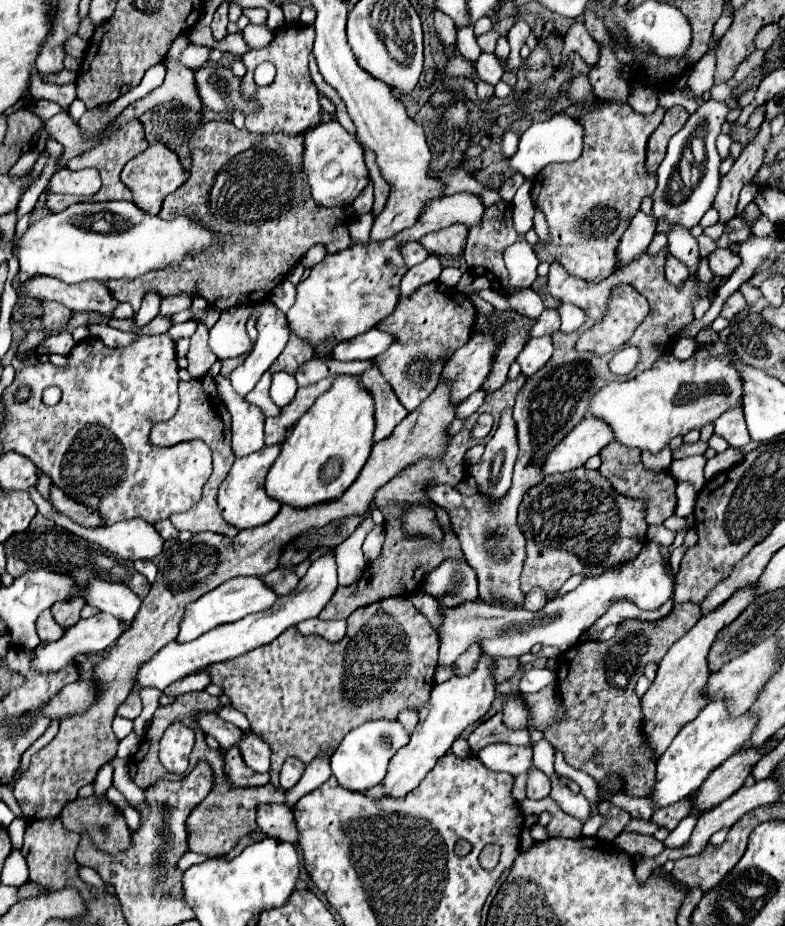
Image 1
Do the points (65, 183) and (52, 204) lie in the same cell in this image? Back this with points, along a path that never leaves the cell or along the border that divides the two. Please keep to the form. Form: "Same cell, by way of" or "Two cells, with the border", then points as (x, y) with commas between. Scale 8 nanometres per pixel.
Two cells, with the border (47, 192), (64, 195), (75, 195), (78, 197), (93, 197)

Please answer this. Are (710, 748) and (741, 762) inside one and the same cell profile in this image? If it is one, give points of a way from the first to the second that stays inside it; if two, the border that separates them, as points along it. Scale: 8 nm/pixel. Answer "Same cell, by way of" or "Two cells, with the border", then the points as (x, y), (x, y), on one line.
Two cells, with the border (692, 795), (702, 787), (707, 776), (710, 776), (710, 773), (715, 771), (715, 768), (718, 768), (725, 760), (728, 760), (733, 754), (743, 749)

